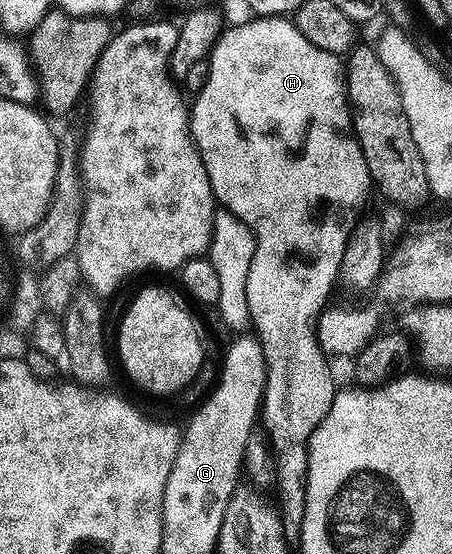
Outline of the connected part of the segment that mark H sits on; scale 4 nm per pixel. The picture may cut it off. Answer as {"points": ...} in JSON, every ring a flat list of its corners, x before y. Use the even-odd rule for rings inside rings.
{"points":[[258,17,248,18,248,23,239,23,236,27,228,26,215,43,207,63,207,80,205,85,194,96,190,104,191,112,191,135,195,138,195,144,203,158,205,173,209,173,209,185,215,194,215,202,220,208,236,215,241,221,245,221,247,228,255,235,255,252,253,253,253,265,249,265,249,277,245,280,245,298,249,301,249,317,254,336,259,340,267,366,267,388,263,391,263,405,261,408,261,423,267,428,267,437,270,450,275,458,275,480,274,486,279,486,281,501,279,500,280,512,284,516,284,526,290,536,298,536,303,529,303,518,305,517,305,501,307,500,307,443,311,434,325,421,329,409,335,400,337,384,331,376,329,356,323,351,319,343,319,317,328,306,327,298,331,290,337,287,339,270,341,269,341,257,347,248,347,242,351,236,352,229,364,214,363,206,367,203,371,191,373,195,373,184,371,174,365,165,363,151,359,148,359,142,355,139,355,132,351,125,351,105,347,102,347,72,345,63,340,56,329,53,325,49,317,49,305,33,295,28,290,18,280,17,277,19,261,19]]}

